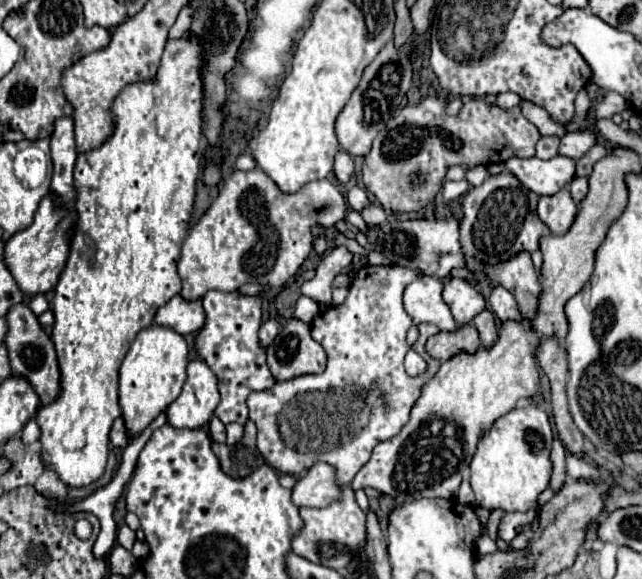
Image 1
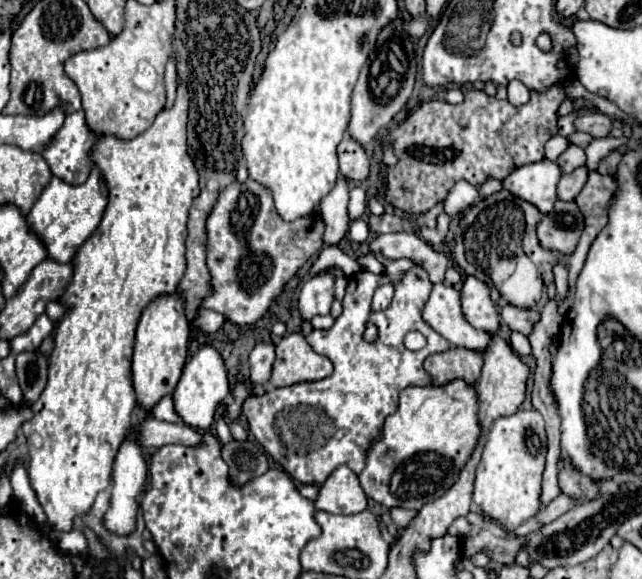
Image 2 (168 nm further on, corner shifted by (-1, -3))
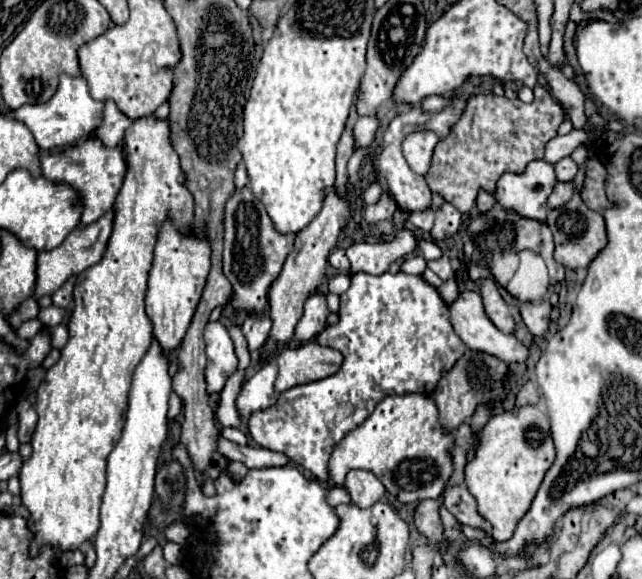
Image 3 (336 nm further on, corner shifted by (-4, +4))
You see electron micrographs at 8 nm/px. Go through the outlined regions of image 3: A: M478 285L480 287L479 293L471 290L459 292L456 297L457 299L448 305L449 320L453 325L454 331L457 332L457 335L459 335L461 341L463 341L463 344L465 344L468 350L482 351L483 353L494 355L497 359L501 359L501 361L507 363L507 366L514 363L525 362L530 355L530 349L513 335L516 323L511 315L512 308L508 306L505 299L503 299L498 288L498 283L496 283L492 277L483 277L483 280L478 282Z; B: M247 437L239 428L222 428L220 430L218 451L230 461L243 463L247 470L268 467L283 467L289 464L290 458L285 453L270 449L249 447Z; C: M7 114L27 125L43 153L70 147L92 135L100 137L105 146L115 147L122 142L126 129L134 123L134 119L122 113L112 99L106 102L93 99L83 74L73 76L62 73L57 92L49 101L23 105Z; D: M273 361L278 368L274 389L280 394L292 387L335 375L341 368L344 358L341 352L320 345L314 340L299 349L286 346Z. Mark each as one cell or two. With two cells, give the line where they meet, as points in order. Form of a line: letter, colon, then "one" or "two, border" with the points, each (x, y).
A: two, border (480, 292), (486, 315), (501, 330), (512, 334)
B: two, border (220, 436), (239, 445), (247, 445)
C: two, border (105, 102), (102, 118), (94, 129), (93, 134)
D: one

